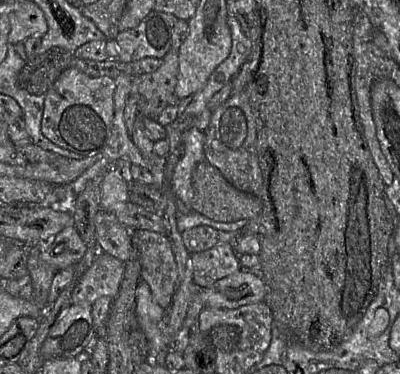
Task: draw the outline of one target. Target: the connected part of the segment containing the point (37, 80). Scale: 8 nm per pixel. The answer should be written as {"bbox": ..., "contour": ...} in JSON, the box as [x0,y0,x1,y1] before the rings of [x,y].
{"bbox":[18,47,73,94],"contour":[[[59,47],[28,58],[18,75],[18,86],[34,94],[46,94],[59,75],[71,67],[73,53]]]}

